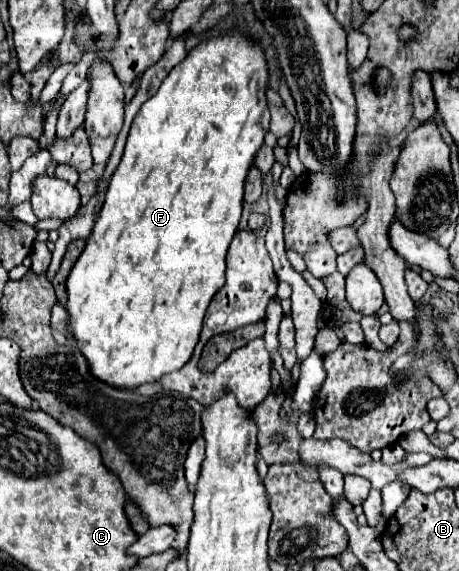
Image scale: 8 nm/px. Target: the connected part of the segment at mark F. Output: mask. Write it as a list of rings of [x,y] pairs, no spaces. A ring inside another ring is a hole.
[[[240,32],[224,34],[220,38],[210,38],[196,46],[178,66],[172,68],[172,72],[164,78],[160,90],[142,104],[140,112],[136,114],[124,156],[120,160],[118,170],[114,172],[104,204],[100,208],[98,220],[86,240],[86,246],[72,266],[68,278],[66,278],[66,312],[68,312],[68,332],[76,340],[80,352],[88,360],[88,368],[92,370],[94,378],[100,378],[108,382],[112,388],[120,390],[134,390],[140,384],[146,382],[158,382],[164,374],[170,374],[174,370],[180,370],[192,356],[192,350],[200,338],[202,320],[206,314],[206,308],[212,300],[212,296],[224,286],[224,270],[226,270],[226,252],[228,246],[236,234],[236,228],[240,224],[240,212],[242,212],[242,196],[244,196],[244,180],[252,166],[252,158],[258,152],[258,148],[264,142],[264,134],[268,132],[270,124],[270,112],[264,98],[264,92],[268,88],[268,68],[264,60],[264,50],[258,42],[246,38]]]

